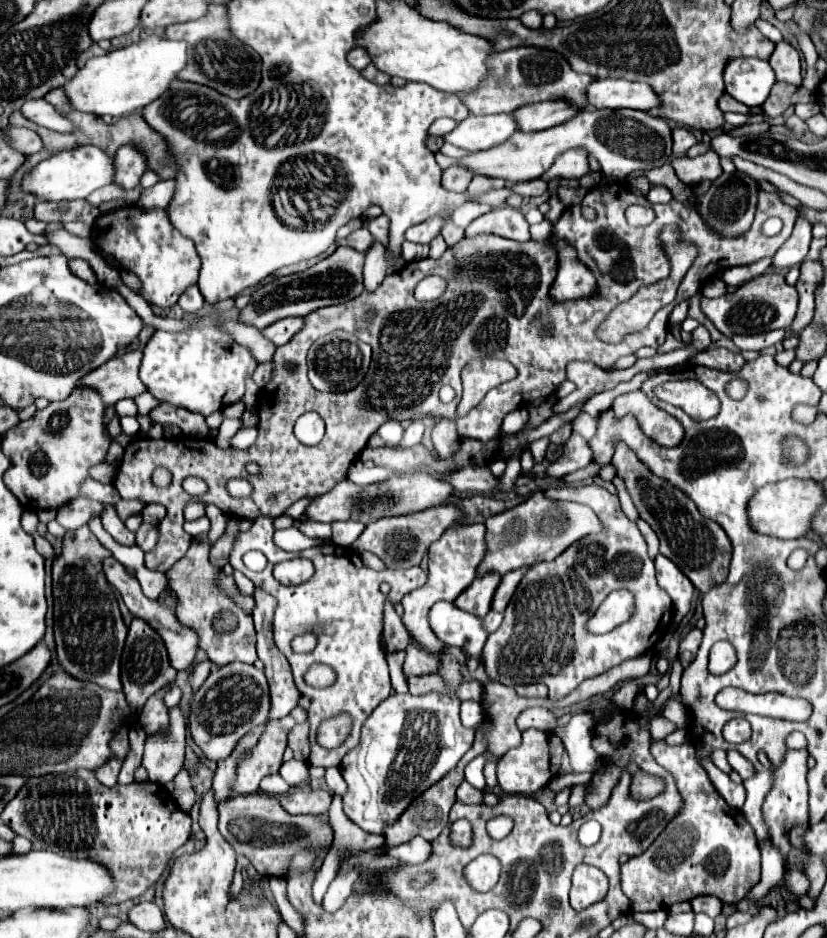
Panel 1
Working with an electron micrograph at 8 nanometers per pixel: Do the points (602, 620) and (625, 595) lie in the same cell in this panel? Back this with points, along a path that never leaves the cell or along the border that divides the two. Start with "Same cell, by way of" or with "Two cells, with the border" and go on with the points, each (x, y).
Same cell, by way of (614, 610)

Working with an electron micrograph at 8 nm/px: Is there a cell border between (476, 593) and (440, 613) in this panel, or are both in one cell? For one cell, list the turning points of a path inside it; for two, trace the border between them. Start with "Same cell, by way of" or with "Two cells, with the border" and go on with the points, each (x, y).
Two cells, with the border (455, 601), (455, 604), (461, 610), (484, 618)

